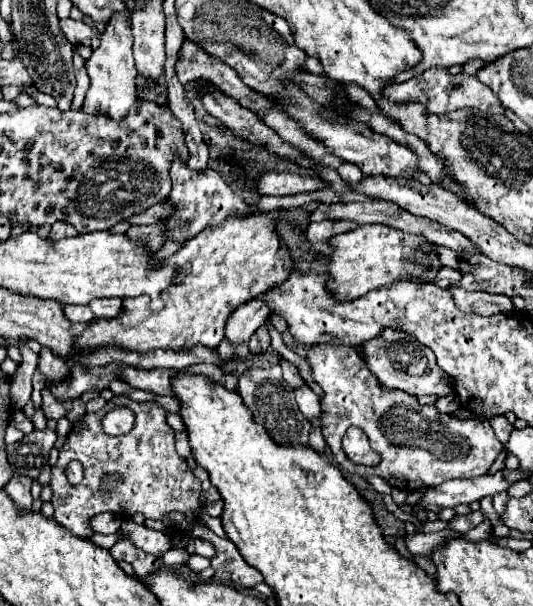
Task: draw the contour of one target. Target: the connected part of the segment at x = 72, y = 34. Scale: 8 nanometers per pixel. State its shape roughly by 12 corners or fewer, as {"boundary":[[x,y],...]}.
{"boundary":[[70,18],[60,20],[60,30],[72,46],[98,34],[94,26]]}

